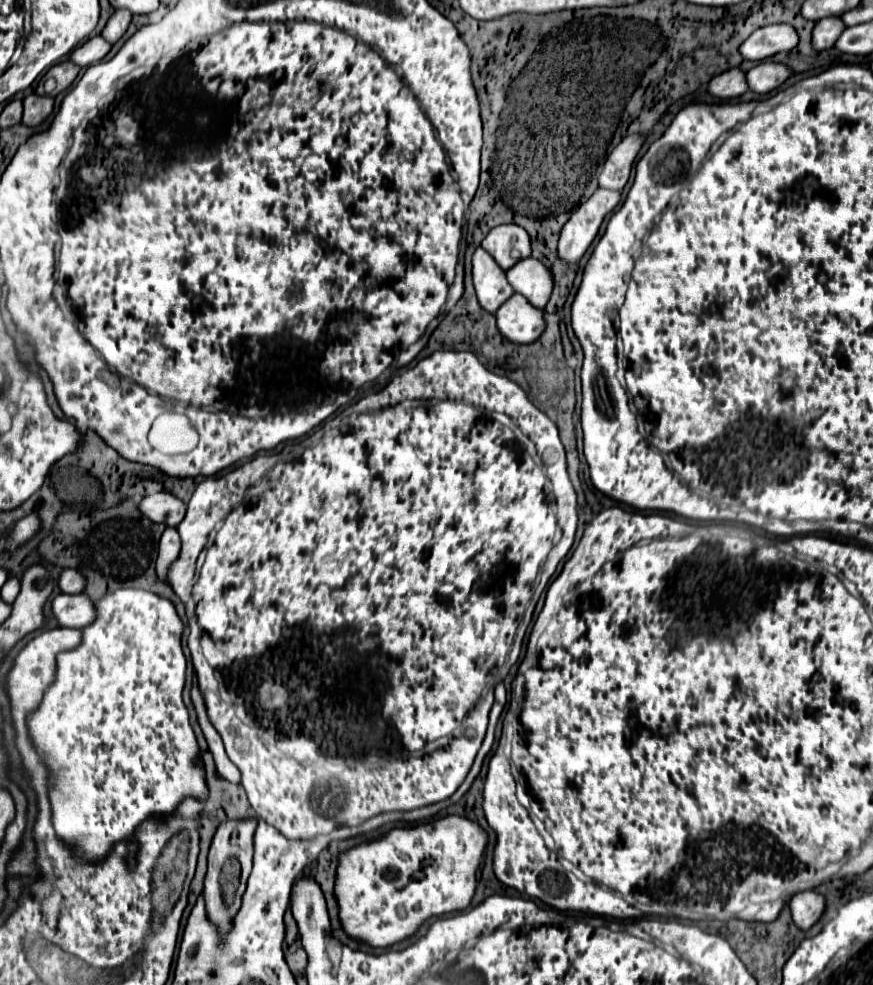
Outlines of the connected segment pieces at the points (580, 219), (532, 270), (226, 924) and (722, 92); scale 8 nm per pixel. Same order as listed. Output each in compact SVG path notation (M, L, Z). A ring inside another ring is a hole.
M598 188L588 202L580 204L566 226L562 228L560 242L558 242L558 254L564 262L572 264L578 262L592 240L596 238L600 224L606 214L614 210L614 206L620 202L620 192L618 190L602 190Z
M524 258L518 264L514 264L508 272L508 282L518 294L524 294L528 302L532 302L538 308L544 308L550 300L554 280L552 272L536 258Z
M226 820L218 826L210 854L208 854L208 874L204 880L204 898L206 898L206 910L212 924L218 926L220 932L226 932L232 926L232 916L240 910L242 894L246 890L246 880L252 870L252 854L254 854L254 830L258 820Z
M740 68L726 70L724 74L718 74L716 78L712 78L708 90L710 90L710 94L714 94L718 98L736 98L736 96L742 96L748 90L746 72L740 70Z

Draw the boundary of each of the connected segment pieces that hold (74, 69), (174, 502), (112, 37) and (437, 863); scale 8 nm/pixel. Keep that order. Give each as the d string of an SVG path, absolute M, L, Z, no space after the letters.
M70 60L52 66L45 75L45 94L55 98L76 80L78 72L80 72L80 68L74 62L70 62Z
M158 492L158 494L146 496L140 502L140 510L152 522L166 522L166 526L172 526L172 528L176 528L186 516L186 504L176 496L172 496L170 492Z
M124 8L116 10L116 12L110 16L108 24L104 26L102 36L104 36L110 44L118 42L118 40L124 36L124 32L126 32L130 20L132 20L132 12L130 12L130 10L124 10Z
M446 816L413 826L392 828L380 840L358 844L344 850L338 858L334 896L344 932L372 948L388 948L412 938L420 926L432 918L466 910L476 892L476 870L488 846L488 834L464 816Z

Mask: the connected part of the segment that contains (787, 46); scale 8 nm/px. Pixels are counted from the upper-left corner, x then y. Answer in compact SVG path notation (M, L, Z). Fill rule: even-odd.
M770 24L758 28L740 46L740 54L746 60L764 60L778 52L790 52L796 46L798 46L798 34L790 24Z

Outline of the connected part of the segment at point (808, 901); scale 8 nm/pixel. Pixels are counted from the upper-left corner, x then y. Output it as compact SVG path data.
M816 890L798 892L790 900L790 912L792 912L794 924L802 930L812 928L824 914L824 908L826 908L826 898L822 894L818 894Z

